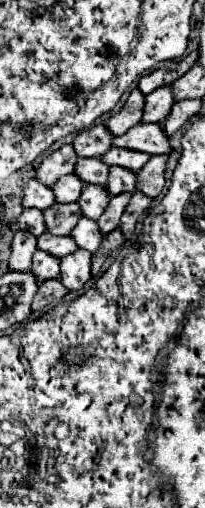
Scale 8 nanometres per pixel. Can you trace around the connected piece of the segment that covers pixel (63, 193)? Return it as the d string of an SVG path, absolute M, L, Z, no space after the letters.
M67 174L67 176L61 176L55 184L53 184L53 194L55 194L55 202L59 204L69 204L69 202L75 202L79 198L79 192L83 188L83 182L73 176L73 174Z

